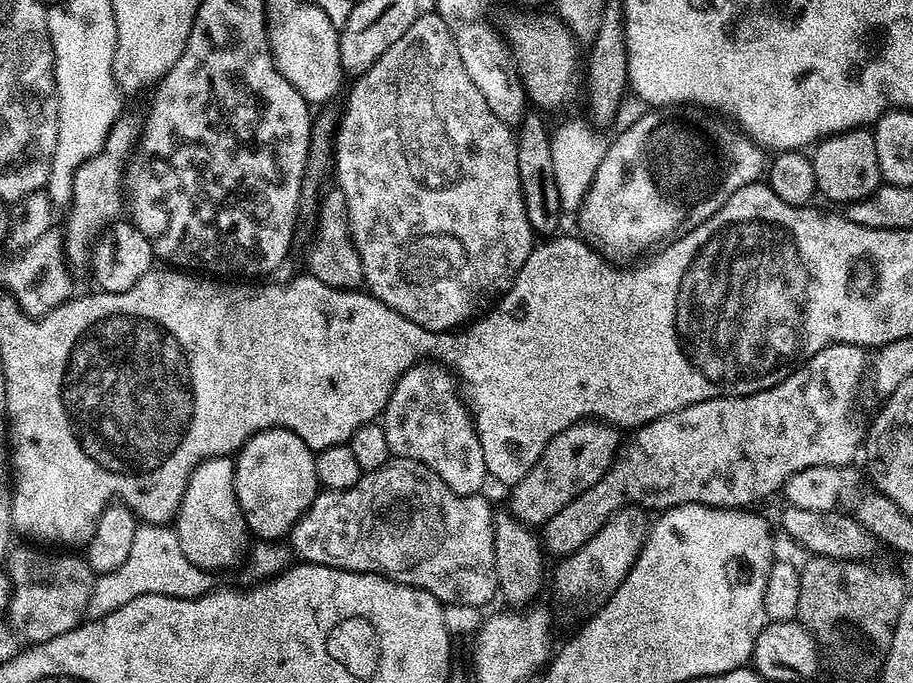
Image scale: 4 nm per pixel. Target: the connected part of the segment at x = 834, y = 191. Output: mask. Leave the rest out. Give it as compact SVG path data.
M852 128L849 132L827 136L811 149L810 155L814 166L817 193L841 206L866 198L882 183L876 137L868 128Z

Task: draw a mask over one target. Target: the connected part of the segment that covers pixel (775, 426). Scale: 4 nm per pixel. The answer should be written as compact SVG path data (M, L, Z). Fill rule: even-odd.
M831 344L818 350L818 354L814 354L814 358L807 360L794 374L790 374L782 382L778 382L766 390L755 392L749 396L719 396L713 400L698 402L694 406L686 406L669 416L651 420L649 424L644 424L631 433L632 441L629 444L627 441L623 445L622 454L617 455L616 459L612 461L612 465L606 470L606 474L602 474L602 478L598 478L595 486L578 494L578 498L566 502L566 506L562 506L562 510L558 510L558 514L554 514L554 518L550 518L542 525L543 547L548 552L552 551L556 558L569 556L571 552L577 552L586 542L590 542L590 538L594 538L594 534L598 534L598 530L602 530L602 526L621 508L639 506L645 510L651 510L651 508L663 510L673 508L676 504L705 504L711 508L743 508L748 510L756 506L759 500L764 500L767 496L774 495L775 492L777 495L787 480L794 474L798 474L798 470L810 470L810 466L849 467L853 463L852 459L861 455L866 435L866 420L856 416L856 395L860 392L860 380L862 384L869 368L870 356L865 349L860 348L857 344Z

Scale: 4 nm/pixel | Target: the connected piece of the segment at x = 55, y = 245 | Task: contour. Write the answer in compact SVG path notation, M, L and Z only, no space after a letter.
M54 228L43 234L34 244L21 249L2 268L2 280L7 293L15 298L28 316L44 316L71 299L71 271L64 254L63 235Z

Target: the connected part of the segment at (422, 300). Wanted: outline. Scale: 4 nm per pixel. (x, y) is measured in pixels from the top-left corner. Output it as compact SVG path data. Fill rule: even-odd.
M432 10L425 11L418 17L414 26L410 26L410 30L406 30L406 34L402 34L402 38L398 38L398 42L394 42L394 46L390 46L390 50L386 50L386 54L382 54L382 58L378 58L378 62L374 62L374 66L370 66L368 72L363 72L361 76L355 77L353 84L356 85L352 89L350 89L351 87L347 89L347 92L349 91L348 105L344 108L344 117L342 115L339 117L334 137L334 180L336 176L335 183L346 198L348 222L352 225L352 241L360 255L360 271L363 283L366 285L367 291L371 292L373 296L377 296L386 306L390 306L390 310L398 310L398 314L410 318L410 322L418 322L418 326L422 326L426 330L450 332L459 329L477 319L485 310L491 309L499 301L501 295L511 288L518 270L522 270L522 262L526 262L526 258L534 247L534 233L530 222L527 221L526 206L523 205L522 190L519 188L517 137L514 135L513 129L509 125L503 124L498 118L498 114L494 114L494 110L490 110L490 106L486 106L486 98L482 98L482 90L478 90L478 86L474 86L470 74L466 74L466 66L462 66L462 54L458 54L458 46L450 34L446 22L442 22L442 18ZM368 96L372 96L372 112L368 112Z

